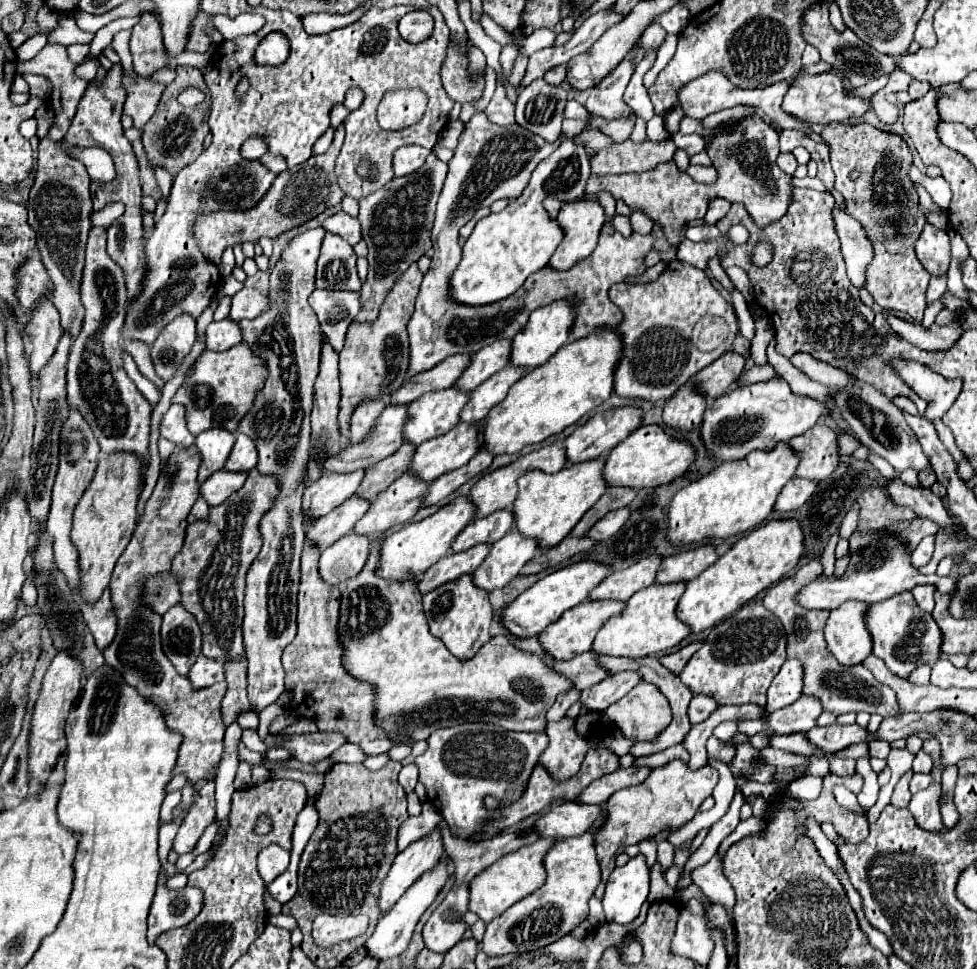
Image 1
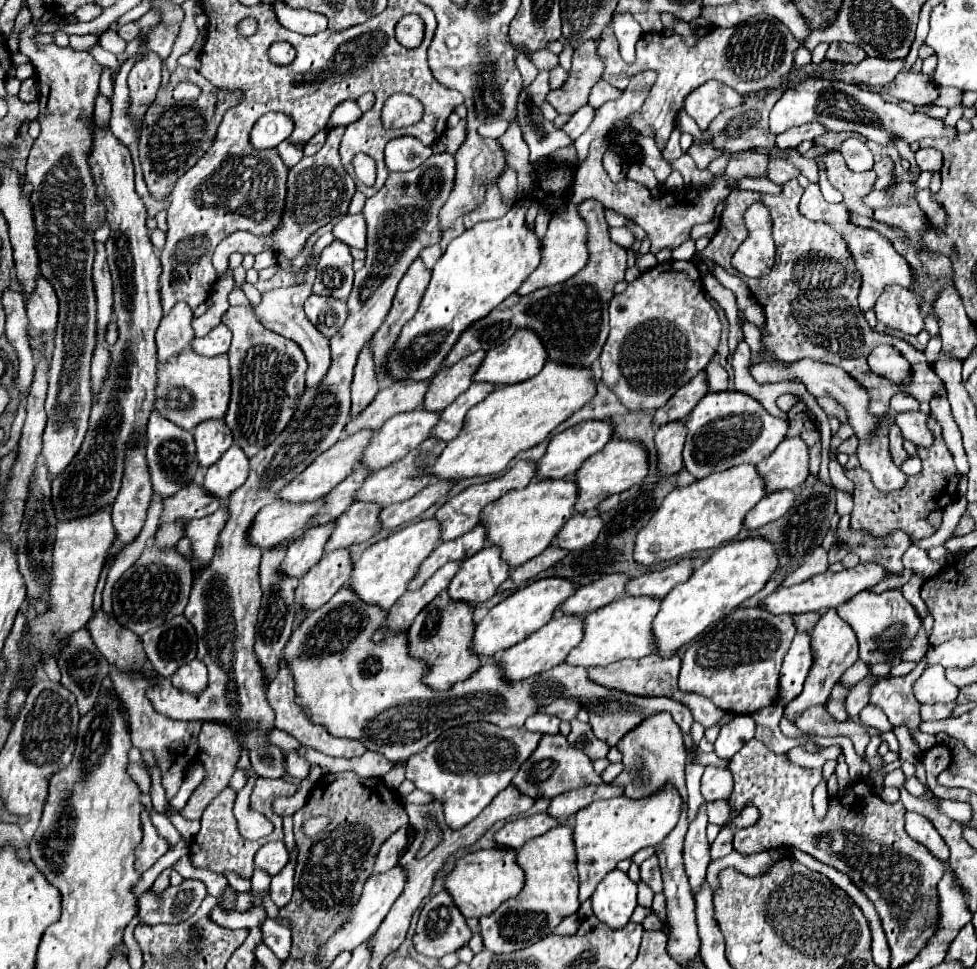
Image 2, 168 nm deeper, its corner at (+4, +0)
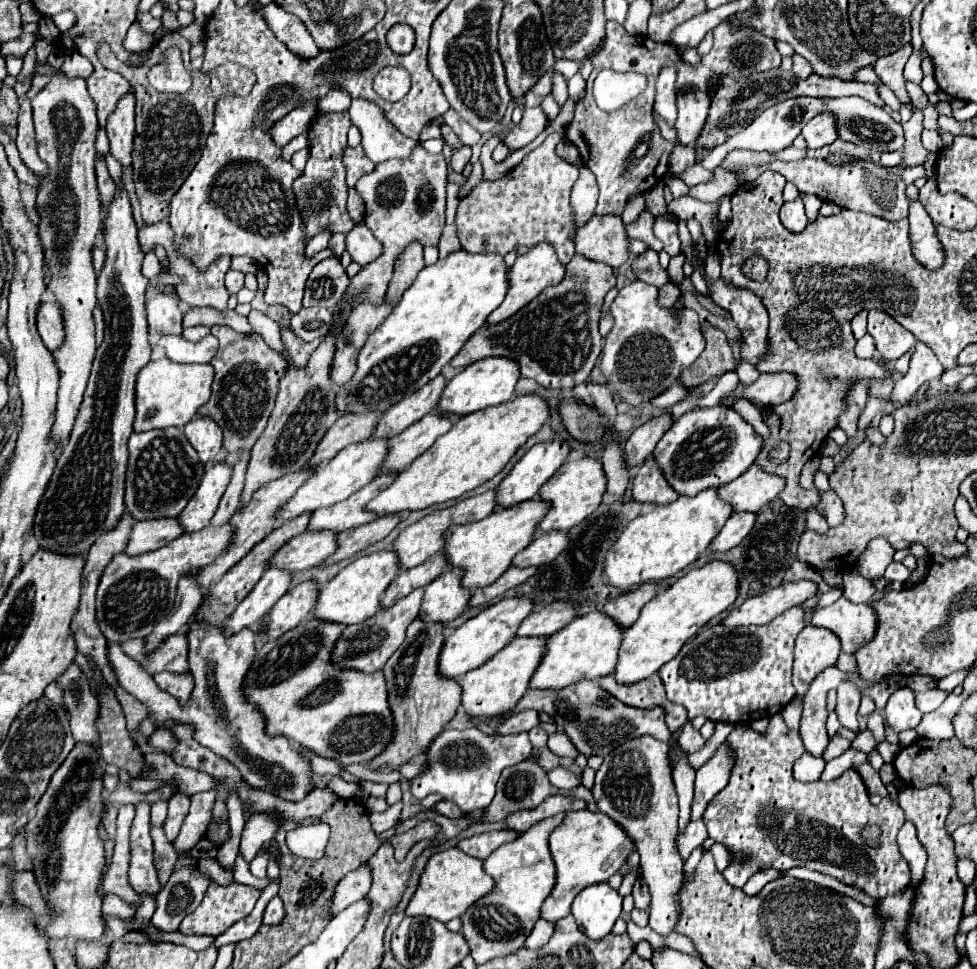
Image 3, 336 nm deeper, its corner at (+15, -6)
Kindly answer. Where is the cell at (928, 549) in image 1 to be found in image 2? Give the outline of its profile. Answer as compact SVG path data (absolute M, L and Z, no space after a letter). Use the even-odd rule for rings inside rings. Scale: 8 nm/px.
M909 547L905 553L903 553L903 567L905 569L911 569L913 573L925 577L925 579L931 579L935 577L939 571L941 571L941 565L931 561L927 557L927 553L919 547Z

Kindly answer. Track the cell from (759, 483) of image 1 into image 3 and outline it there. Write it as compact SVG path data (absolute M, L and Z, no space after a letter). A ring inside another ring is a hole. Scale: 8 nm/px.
M708 487L708 491L702 491L700 495L680 495L676 501L668 503L668 507L656 507L648 515L634 519L606 555L604 575L608 583L626 591L634 585L676 575L710 547L714 535L720 533L730 515L732 507L720 499L718 489Z

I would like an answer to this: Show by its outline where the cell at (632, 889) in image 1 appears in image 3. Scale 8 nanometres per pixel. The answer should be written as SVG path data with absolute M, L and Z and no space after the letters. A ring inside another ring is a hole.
M596 883L580 891L572 903L572 915L590 939L606 937L622 913L622 897L608 883Z

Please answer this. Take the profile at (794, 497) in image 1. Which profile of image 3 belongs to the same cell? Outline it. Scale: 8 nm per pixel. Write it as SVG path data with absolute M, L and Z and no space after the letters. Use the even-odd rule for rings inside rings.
M748 511L732 513L730 519L726 521L726 525L722 527L722 531L712 541L710 549L728 551L728 549L736 547L748 535L748 531L752 531L754 523L756 523L756 513L748 513Z

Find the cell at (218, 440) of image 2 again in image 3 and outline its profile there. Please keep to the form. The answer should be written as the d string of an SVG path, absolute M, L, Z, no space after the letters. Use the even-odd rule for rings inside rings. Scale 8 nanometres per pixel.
M196 417L184 427L184 435L202 463L210 463L222 449L222 429L210 417Z

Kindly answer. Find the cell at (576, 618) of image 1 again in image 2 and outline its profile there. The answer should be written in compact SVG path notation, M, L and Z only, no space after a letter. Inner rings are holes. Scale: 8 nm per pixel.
M553 617L547 625L543 625L539 631L529 635L525 641L503 651L497 659L497 663L505 671L505 681L517 683L527 677L541 675L555 665L561 665L565 661L567 653L575 645L579 645L581 639L583 639L583 617Z

